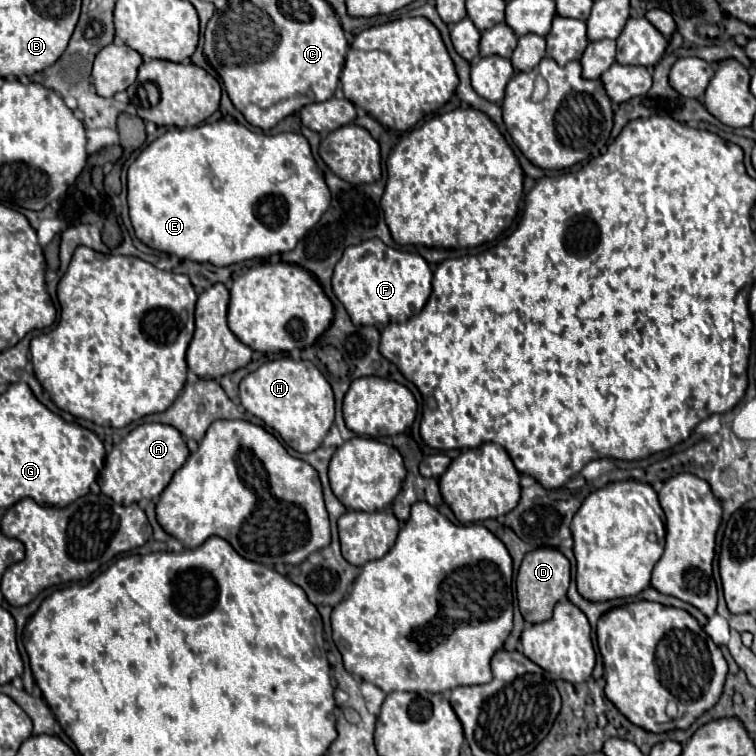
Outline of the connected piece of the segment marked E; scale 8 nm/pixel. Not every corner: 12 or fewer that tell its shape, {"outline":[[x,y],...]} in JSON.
{"outline":[[229,115],[129,167],[151,249],[291,251],[331,201],[303,135]]}

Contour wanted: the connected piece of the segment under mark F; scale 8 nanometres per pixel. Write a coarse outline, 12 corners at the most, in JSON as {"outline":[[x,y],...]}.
{"outline":[[381,239],[345,249],[333,293],[355,325],[423,309],[431,269]]}

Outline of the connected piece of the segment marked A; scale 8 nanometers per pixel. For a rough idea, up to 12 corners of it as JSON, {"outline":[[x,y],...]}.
{"outline":[[135,427],[105,459],[101,491],[155,499],[187,461],[183,435]]}

